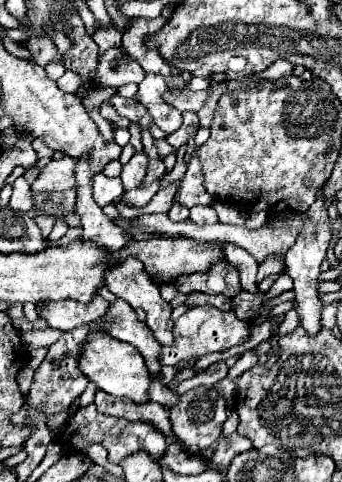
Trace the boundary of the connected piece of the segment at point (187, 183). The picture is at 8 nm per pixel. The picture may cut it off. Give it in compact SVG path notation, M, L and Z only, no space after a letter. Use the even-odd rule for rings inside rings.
M192 157L186 175L182 177L180 191L174 197L176 203L192 209L196 205L210 205L214 199L204 191L204 175L202 175L202 165L198 157Z

